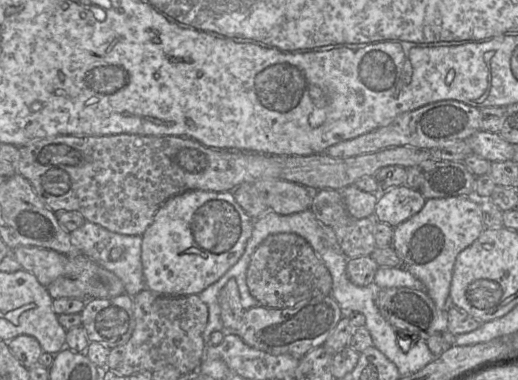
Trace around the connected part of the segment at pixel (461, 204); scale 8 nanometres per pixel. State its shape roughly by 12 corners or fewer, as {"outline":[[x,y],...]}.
{"outline":[[474,196],[426,199],[392,247],[439,310],[485,229]]}

